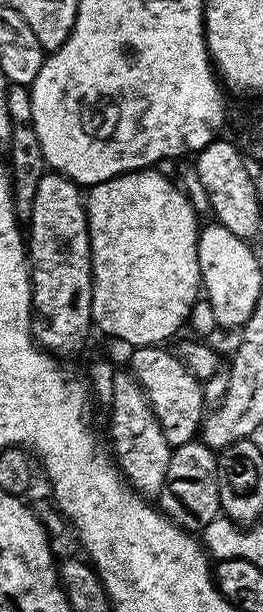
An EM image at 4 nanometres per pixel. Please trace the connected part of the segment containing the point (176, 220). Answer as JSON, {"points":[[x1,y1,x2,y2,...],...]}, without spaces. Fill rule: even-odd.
{"points":[[158,169,117,175,89,188,84,198,94,274,90,314,93,326,129,345,162,345,167,342,165,339,173,340,179,334,177,331,185,325,194,302,198,297,200,299,202,286,197,260,200,222,190,199,171,176,169,179,161,175]]}

